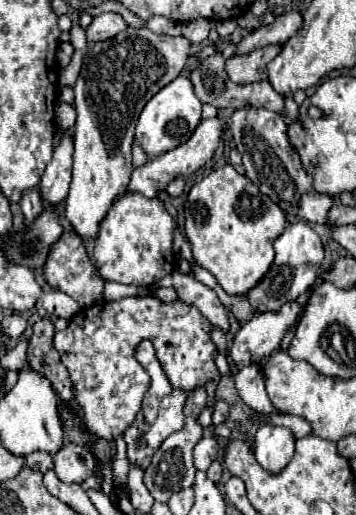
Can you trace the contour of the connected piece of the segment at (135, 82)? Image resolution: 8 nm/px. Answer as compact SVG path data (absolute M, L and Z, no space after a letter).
M127 26L127 30L119 32L111 40L95 42L89 46L87 54L83 56L83 68L79 74L79 80L73 88L75 92L75 110L77 110L77 122L73 132L75 142L75 154L73 154L73 180L69 188L69 196L65 200L67 218L73 226L73 230L82 236L83 233L108 210L110 204L110 162L117 156L131 156L131 144L133 144L133 132L135 122L143 110L143 106L169 82L173 82L185 68L189 56L189 42L183 36L171 38L169 44L163 42L161 36L151 32L149 28L133 28Z

